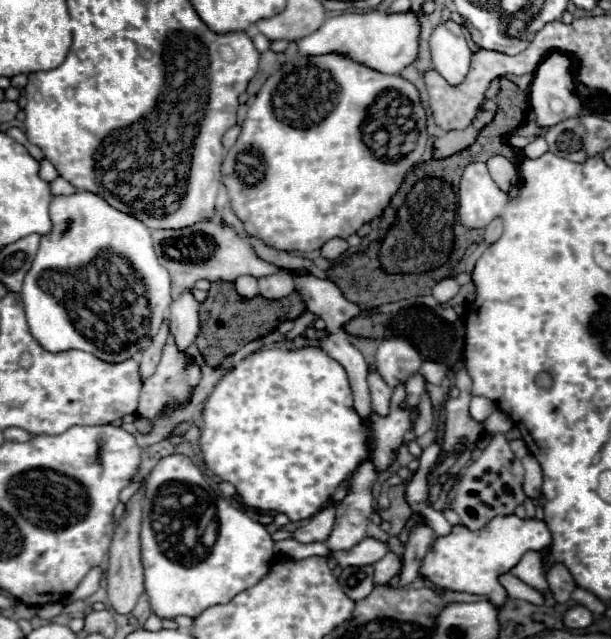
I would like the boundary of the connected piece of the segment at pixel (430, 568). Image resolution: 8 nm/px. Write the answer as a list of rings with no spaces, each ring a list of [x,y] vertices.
[[[516,515],[496,517],[496,521],[492,521],[484,533],[472,533],[470,529],[454,527],[448,537],[438,537],[432,541],[430,551],[420,567],[420,575],[426,575],[438,587],[484,595],[494,605],[502,607],[506,601],[506,591],[498,583],[498,575],[508,573],[526,551],[550,547],[550,541],[552,535],[546,523],[538,519],[518,519]]]

